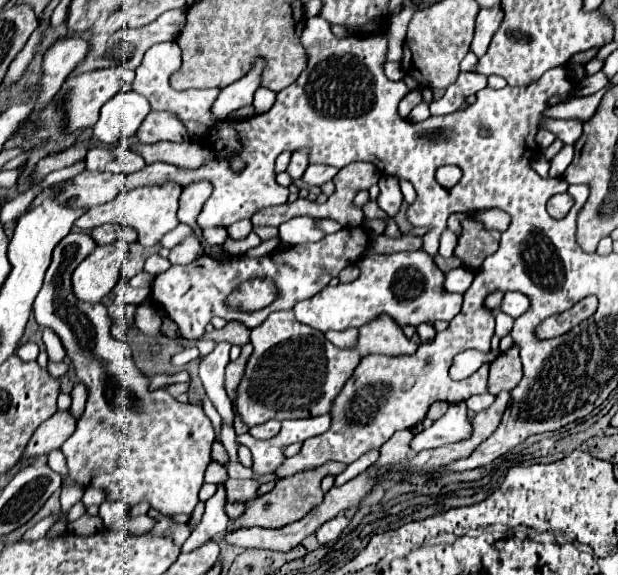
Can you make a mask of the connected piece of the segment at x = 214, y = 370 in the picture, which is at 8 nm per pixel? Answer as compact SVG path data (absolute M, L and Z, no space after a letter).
M219 342L215 346L215 350L211 354L207 354L203 358L203 362L199 364L199 378L201 378L201 382L207 390L209 400L213 402L217 412L221 414L223 422L233 424L235 412L233 412L231 400L229 400L229 396L225 392L225 386L223 386L225 366L229 364L229 350L231 350L229 342Z

